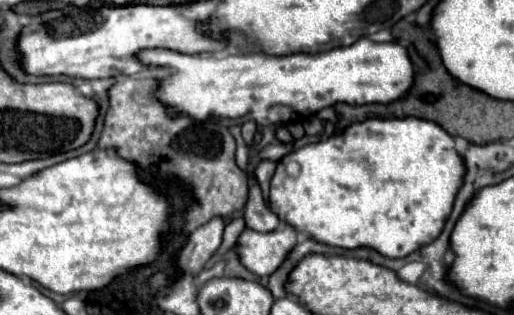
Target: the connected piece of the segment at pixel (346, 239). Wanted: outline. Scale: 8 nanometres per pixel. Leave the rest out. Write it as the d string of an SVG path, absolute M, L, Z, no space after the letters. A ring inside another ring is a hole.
M416 117L368 119L350 125L342 135L310 143L282 157L270 183L268 203L284 223L292 223L298 231L306 231L326 245L342 249L372 247L386 257L406 257L440 235L456 193L464 183L464 175L464 157L454 149L454 139L440 125ZM288 161L300 165L298 177L286 173Z

